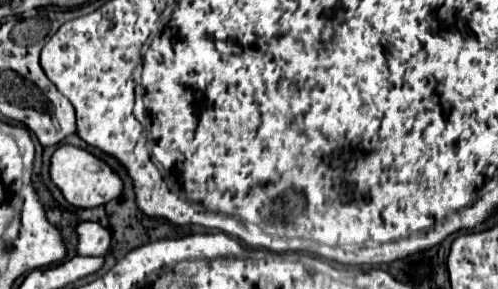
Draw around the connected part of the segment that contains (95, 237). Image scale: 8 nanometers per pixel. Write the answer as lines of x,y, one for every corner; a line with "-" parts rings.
81,223
77,227
79,233
79,245
77,245
77,253
79,255
107,255
111,249
111,231
105,229
99,223

